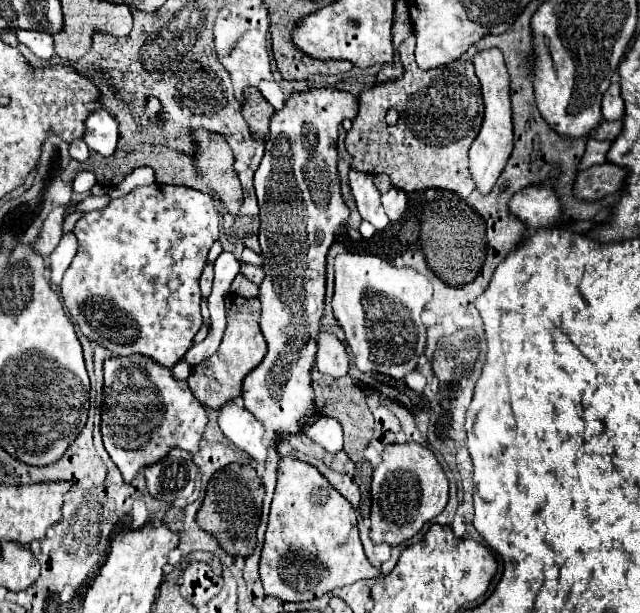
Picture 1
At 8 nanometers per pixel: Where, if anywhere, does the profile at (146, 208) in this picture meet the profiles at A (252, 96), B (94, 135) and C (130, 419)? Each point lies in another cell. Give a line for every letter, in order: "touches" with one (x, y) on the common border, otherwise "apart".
A: apart
B: apart
C: touches (146, 356)

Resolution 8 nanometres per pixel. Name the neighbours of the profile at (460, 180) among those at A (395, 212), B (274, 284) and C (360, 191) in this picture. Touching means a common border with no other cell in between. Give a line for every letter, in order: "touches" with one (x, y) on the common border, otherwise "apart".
A: touches (401, 190)
B: touches (357, 109)
C: touches (362, 171)

